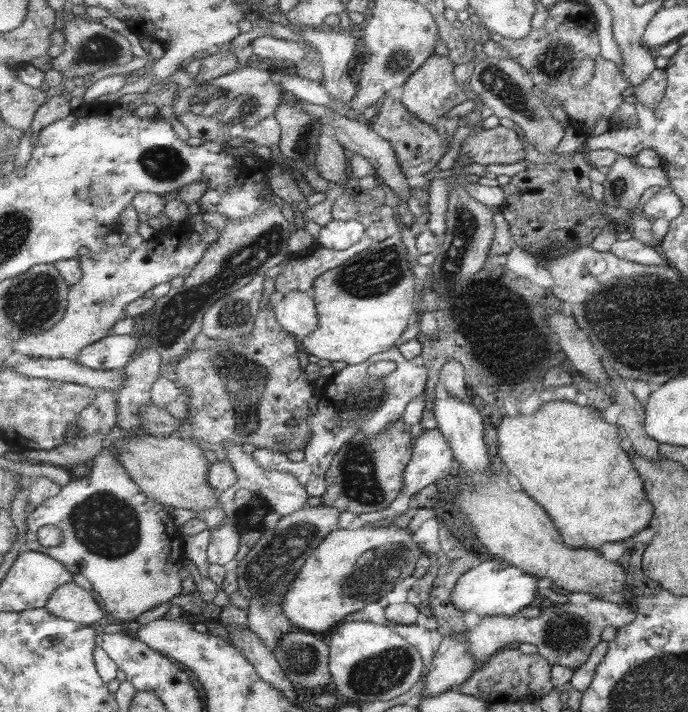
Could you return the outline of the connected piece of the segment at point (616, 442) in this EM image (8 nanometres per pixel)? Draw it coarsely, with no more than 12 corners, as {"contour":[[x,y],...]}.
{"contour":[[563,400],[505,418],[498,455],[567,546],[654,506],[621,428]]}

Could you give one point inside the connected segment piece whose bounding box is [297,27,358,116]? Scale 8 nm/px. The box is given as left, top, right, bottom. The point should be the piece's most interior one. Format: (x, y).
(336, 47)

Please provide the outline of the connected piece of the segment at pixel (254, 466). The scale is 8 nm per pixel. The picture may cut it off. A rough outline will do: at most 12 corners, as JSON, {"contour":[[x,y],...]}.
{"contour":[[225,442],[238,487],[265,497],[282,517],[314,503],[287,472],[265,470],[241,444]]}

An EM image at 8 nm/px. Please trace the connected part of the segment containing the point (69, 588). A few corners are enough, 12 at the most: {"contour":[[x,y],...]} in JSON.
{"contour":[[75,582],[55,590],[45,607],[79,625],[108,618],[93,594]]}

